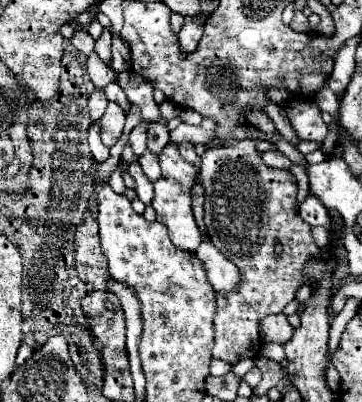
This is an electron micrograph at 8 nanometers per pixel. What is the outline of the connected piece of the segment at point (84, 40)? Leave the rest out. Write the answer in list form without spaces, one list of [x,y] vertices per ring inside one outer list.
[[[77,19],[69,21],[69,25],[75,27],[75,33],[73,33],[73,37],[71,37],[73,45],[75,45],[83,55],[89,55],[89,53],[93,51],[93,47],[95,47],[95,39],[93,39],[87,31],[83,31],[83,29],[77,25]]]

